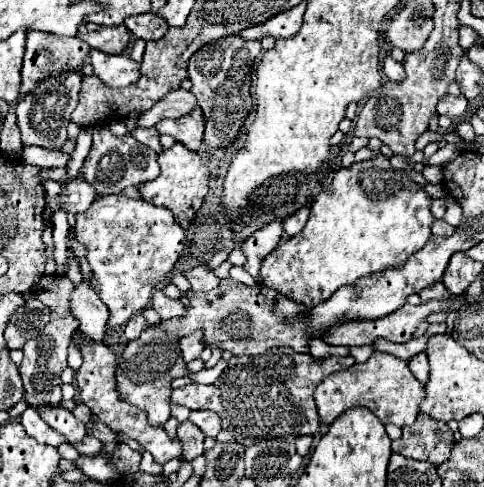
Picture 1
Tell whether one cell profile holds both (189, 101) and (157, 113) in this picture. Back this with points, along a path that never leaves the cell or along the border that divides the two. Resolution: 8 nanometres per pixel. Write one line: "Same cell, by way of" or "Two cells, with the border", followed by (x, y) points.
Same cell, by way of (173, 105)

